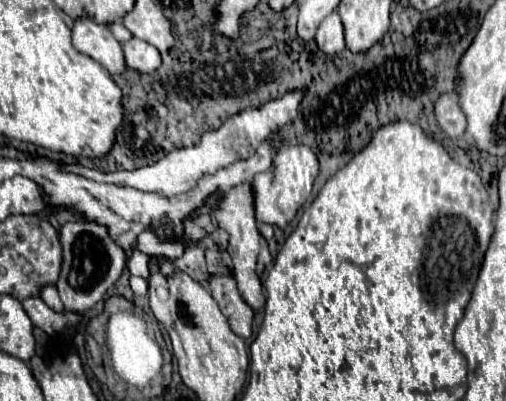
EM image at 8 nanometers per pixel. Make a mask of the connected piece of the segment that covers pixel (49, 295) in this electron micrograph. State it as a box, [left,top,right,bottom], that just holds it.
[40,286,64,312]

